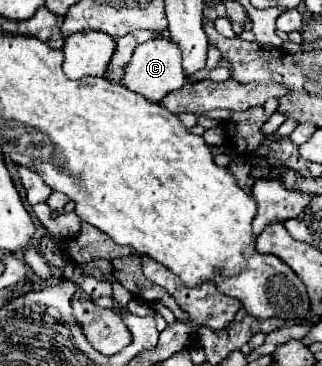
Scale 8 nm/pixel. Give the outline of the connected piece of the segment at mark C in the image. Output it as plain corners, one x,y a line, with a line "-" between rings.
157,33
157,39
137,45
137,51
133,53
131,61
125,67
121,85
125,85
129,91
143,95
151,103
161,103
161,99
169,91
177,91
181,85
185,85
185,75
181,67
181,51
167,37
167,33

